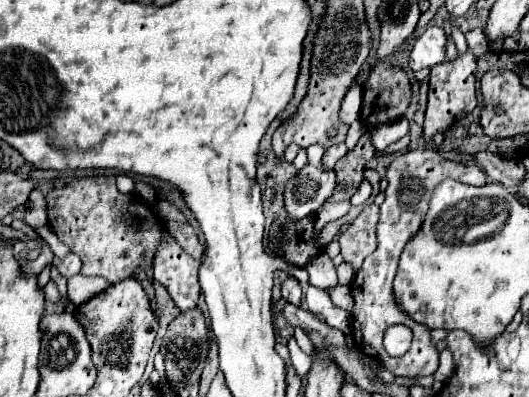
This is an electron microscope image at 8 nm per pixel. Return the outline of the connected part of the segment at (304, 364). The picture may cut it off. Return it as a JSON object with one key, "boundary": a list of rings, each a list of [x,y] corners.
{"boundary":[[[290,337],[290,341],[288,341],[288,349],[290,349],[290,363],[292,363],[292,367],[298,371],[298,377],[304,377],[310,369],[311,356],[300,349],[294,337]]]}

